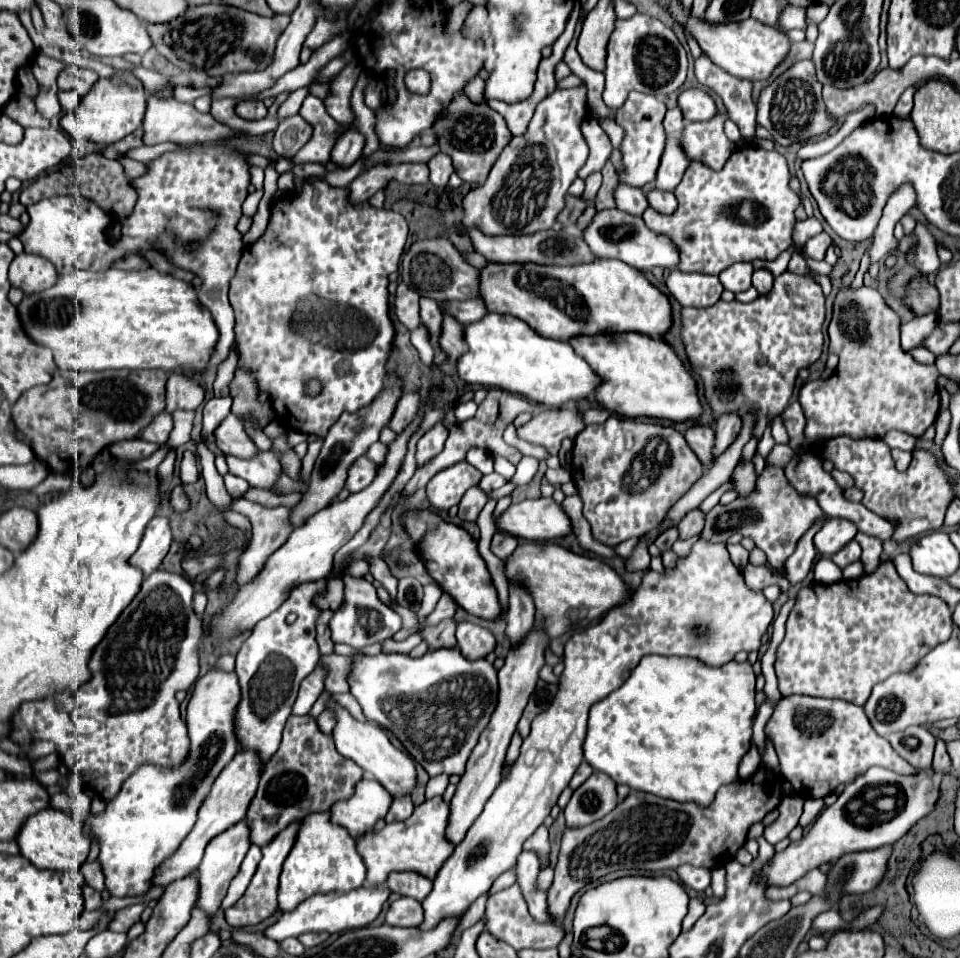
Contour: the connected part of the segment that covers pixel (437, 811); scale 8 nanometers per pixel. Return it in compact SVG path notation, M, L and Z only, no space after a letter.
M435 796L417 806L409 820L385 824L385 828L379 830L377 834L369 832L357 838L359 854L363 856L367 866L367 882L371 886L385 884L391 872L417 872L433 880L441 870L443 862L455 852L455 844L451 844L445 838L447 824L449 824L449 804L443 800L443 796Z

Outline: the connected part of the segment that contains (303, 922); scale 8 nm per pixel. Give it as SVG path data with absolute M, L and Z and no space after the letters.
M375 886L375 888L351 890L351 892L345 892L345 894L331 892L331 894L311 896L309 900L299 904L293 912L283 912L279 916L279 920L263 932L263 936L269 938L269 940L275 940L275 942L281 942L281 940L291 938L291 936L297 938L303 932L329 932L329 934L335 934L335 932L355 930L355 928L371 924L379 916L385 900L389 898L389 894L391 894L389 888Z

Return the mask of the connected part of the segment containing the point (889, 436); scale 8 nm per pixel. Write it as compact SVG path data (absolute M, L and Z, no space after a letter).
M891 430L891 432L885 434L883 442L885 442L889 448L899 448L899 450L907 450L907 452L911 452L911 450L915 448L915 444L917 444L917 438L907 436L905 432Z

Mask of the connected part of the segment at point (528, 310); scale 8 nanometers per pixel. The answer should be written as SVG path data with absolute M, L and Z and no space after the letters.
M595 260L593 264L583 264L583 266L575 266L575 268L557 268L557 266L539 266L539 264L489 264L487 268L481 270L481 298L485 300L489 312L499 312L499 314L511 314L515 318L521 318L523 322L527 322L535 332L539 332L545 338L553 338L553 340L561 340L561 342L569 342L575 336L597 336L597 334L623 334L623 332L639 332L639 334L647 334L647 336L655 336L655 338L663 338L671 326L673 326L673 312L671 312L671 302L669 296L663 294L657 286L653 286L643 272L639 272L637 268L631 268L625 262L619 260Z

